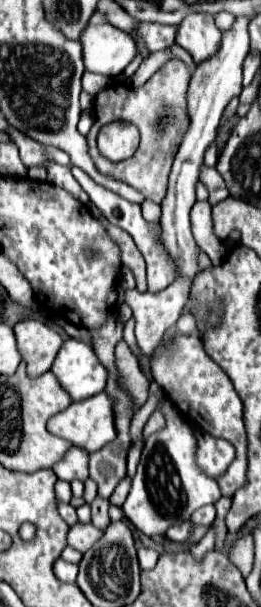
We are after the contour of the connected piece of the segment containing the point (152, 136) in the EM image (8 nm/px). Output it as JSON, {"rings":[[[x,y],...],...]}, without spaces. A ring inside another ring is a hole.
{"rings":[[[173,57],[141,87],[127,87],[119,83],[119,85],[109,85],[97,93],[95,121],[91,131],[87,133],[87,145],[89,145],[89,155],[99,173],[135,187],[145,195],[145,199],[161,203],[161,197],[165,197],[165,191],[167,191],[167,177],[171,171],[173,155],[177,153],[181,135],[185,135],[185,127],[189,125],[187,111],[185,111],[185,91],[187,91],[189,79],[191,79],[191,71],[187,69],[187,65],[181,59]],[[111,121],[129,121],[139,127],[141,143],[131,159],[113,163],[103,155],[99,155],[97,141],[95,141],[97,131]]]}

